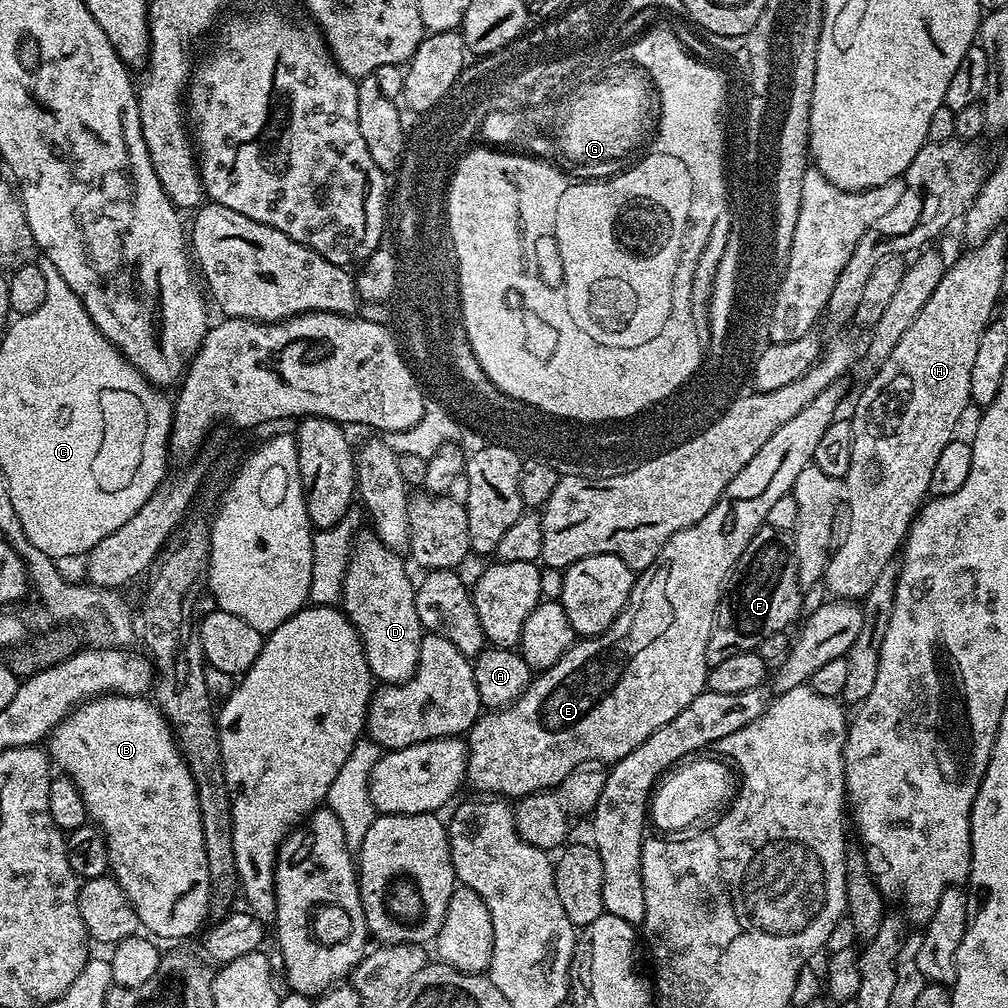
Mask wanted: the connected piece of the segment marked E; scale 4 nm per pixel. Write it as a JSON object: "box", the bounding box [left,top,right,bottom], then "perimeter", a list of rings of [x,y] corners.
{"box":[466,382,844,798],"perimeter":[[[837,382],[826,386],[826,390],[822,390],[822,394],[818,394],[818,398],[814,398],[814,402],[810,402],[810,406],[802,406],[802,410],[798,410],[798,414],[794,414],[794,418],[790,418],[790,422],[786,422],[786,426],[778,426],[778,430],[774,430],[774,434],[770,434],[770,438],[766,438],[766,446],[762,446],[762,450],[758,450],[758,454],[754,454],[754,458],[750,458],[750,462],[746,462],[746,466],[742,466],[742,470],[738,470],[738,474],[734,474],[734,478],[730,478],[726,490],[722,490],[722,494],[716,505],[710,510],[710,514],[706,514],[706,518],[694,522],[694,526],[686,526],[686,530],[678,530],[678,534],[669,538],[666,546],[662,546],[656,561],[652,563],[652,567],[635,577],[632,593],[624,610],[618,614],[618,618],[601,636],[577,639],[572,648],[566,650],[566,654],[562,654],[562,658],[558,658],[558,662],[554,662],[554,666],[550,666],[547,672],[541,672],[533,679],[532,683],[528,685],[528,689],[520,695],[515,703],[509,704],[503,710],[485,711],[475,720],[466,733],[468,745],[466,780],[469,785],[472,783],[480,791],[477,793],[495,794],[500,798],[519,798],[528,796],[531,792],[547,792],[555,789],[580,765],[599,762],[601,765],[611,766],[617,760],[626,758],[626,754],[630,754],[630,750],[638,750],[638,746],[642,746],[642,742],[646,742],[646,738],[650,738],[650,734],[654,734],[654,730],[666,726],[666,722],[670,722],[670,718],[678,718],[678,714],[682,714],[682,710],[686,710],[686,706],[690,706],[690,702],[694,702],[694,698],[698,698],[698,694],[705,691],[709,670],[706,660],[707,642],[709,642],[711,630],[715,626],[716,612],[725,595],[726,585],[729,583],[733,568],[756,532],[766,524],[774,502],[778,502],[778,498],[789,495],[798,474],[802,474],[802,470],[806,470],[812,464],[814,449],[817,448],[822,434],[826,434],[826,430],[838,419],[839,412],[836,411],[839,410],[840,403],[844,400],[842,385],[843,383]]]}

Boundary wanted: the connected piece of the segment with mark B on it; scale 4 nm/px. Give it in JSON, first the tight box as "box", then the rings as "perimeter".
{"box":[46,694,214,940],"perimeter":[[[115,694],[85,700],[79,708],[71,712],[65,720],[60,721],[60,724],[52,729],[46,740],[46,751],[51,763],[55,767],[57,764],[60,767],[59,771],[78,786],[78,794],[82,794],[82,802],[86,802],[89,821],[103,832],[104,839],[108,842],[110,875],[126,894],[134,914],[138,914],[141,929],[153,937],[159,938],[158,936],[161,936],[164,940],[184,940],[187,936],[194,935],[196,931],[199,933],[205,927],[204,919],[207,918],[208,912],[210,913],[212,908],[214,885],[206,858],[206,846],[202,838],[202,814],[198,806],[198,790],[188,769],[188,763],[180,755],[180,745],[177,744],[176,737],[172,735],[172,728],[155,703],[144,696],[118,696]]]}

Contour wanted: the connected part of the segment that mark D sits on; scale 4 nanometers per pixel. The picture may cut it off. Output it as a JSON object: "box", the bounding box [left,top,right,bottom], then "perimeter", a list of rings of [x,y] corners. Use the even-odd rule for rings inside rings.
{"box":[342,534,422,684],"perimeter":[[[374,534],[361,535],[352,546],[348,569],[345,570],[342,610],[348,615],[348,621],[356,628],[366,654],[373,677],[384,684],[404,684],[414,674],[418,666],[418,654],[422,629],[418,622],[416,609],[416,589],[414,580],[408,577],[409,565],[399,551],[384,545]]]}

